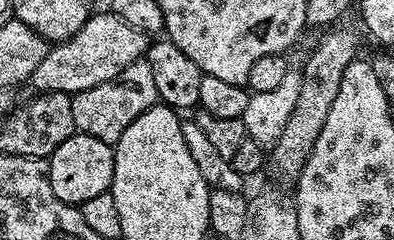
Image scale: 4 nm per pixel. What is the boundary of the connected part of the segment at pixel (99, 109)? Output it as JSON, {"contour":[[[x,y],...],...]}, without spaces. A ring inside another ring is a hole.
{"contour":[[[146,59],[129,65],[117,78],[109,82],[101,82],[101,86],[93,86],[89,90],[81,90],[71,96],[73,106],[73,122],[76,132],[84,132],[93,138],[101,138],[101,142],[115,145],[125,134],[125,129],[141,118],[145,110],[149,110],[159,100],[157,85],[153,83],[153,74],[149,70]]]}

